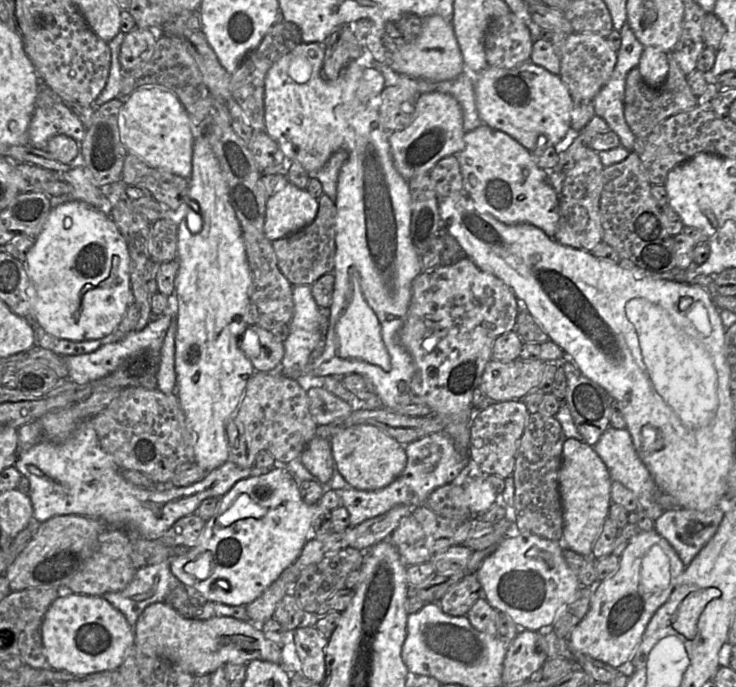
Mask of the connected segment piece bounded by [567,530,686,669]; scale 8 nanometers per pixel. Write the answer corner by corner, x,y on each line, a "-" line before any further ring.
655,530
640,531
621,554
617,571
594,586
589,611
567,637
570,645
614,668
624,669
652,616
669,599
685,568
665,538

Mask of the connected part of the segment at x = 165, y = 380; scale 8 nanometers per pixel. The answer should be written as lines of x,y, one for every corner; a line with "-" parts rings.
177,313
171,318
160,350
160,366
157,373
157,389
166,395
176,395
175,338
178,327

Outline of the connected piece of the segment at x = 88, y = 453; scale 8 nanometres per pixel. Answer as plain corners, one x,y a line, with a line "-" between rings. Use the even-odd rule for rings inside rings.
92,418
80,421
74,433
61,443
41,441
17,456
14,466
29,481
28,496
33,505
33,517
40,523
57,515
82,515
101,519
108,528
125,528
131,534
148,540
160,539
180,518
195,513
203,500
223,497
238,481
269,473
267,468
240,468
231,460
214,469
207,476
186,487
141,488
123,478
122,468
106,452
98,439

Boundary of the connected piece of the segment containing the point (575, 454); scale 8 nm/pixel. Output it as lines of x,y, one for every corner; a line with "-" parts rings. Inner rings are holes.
573,438
565,440
560,469
564,546
583,556
592,557
593,545
609,516
612,482
609,470
593,446

